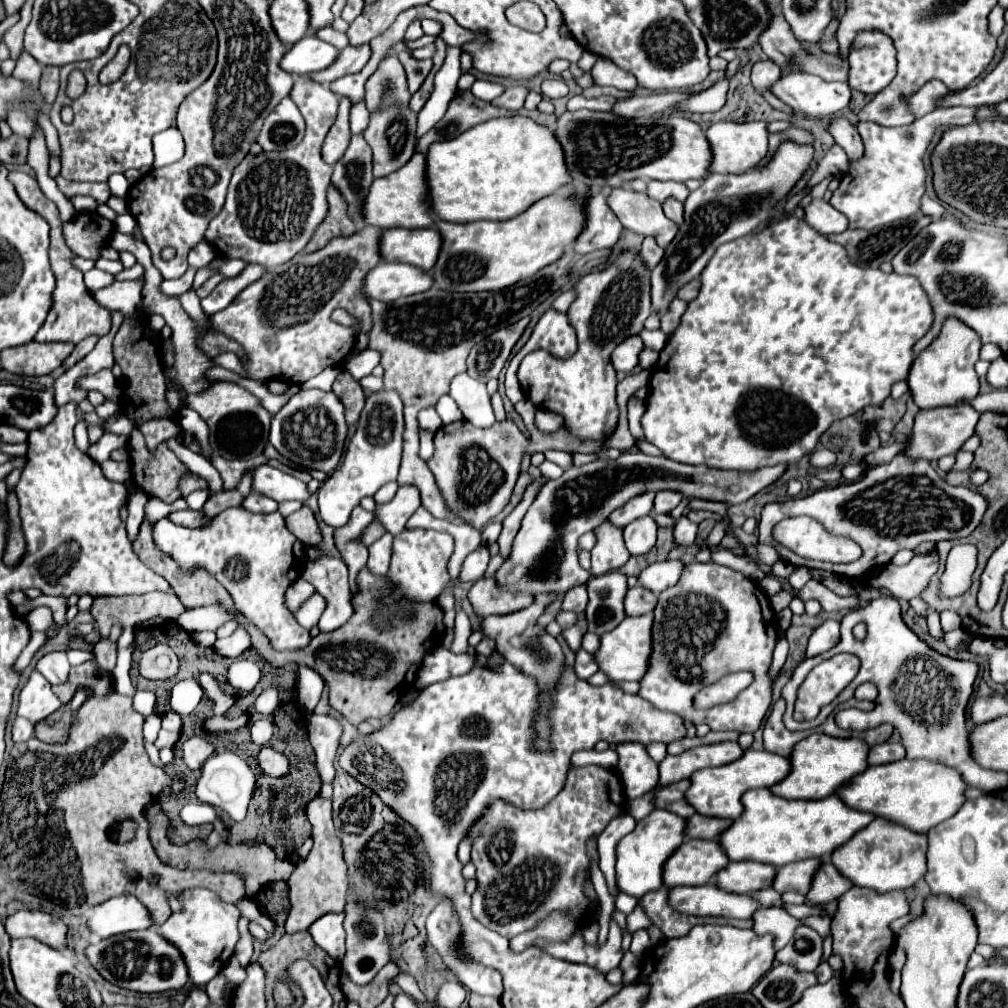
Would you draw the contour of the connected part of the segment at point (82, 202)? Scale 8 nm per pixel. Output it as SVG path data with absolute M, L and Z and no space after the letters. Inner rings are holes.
M78 195L76 197L70 197L69 199L72 201L72 204L74 205L76 211L81 211L85 208L95 210L99 206L98 203L96 203L96 201L90 196Z

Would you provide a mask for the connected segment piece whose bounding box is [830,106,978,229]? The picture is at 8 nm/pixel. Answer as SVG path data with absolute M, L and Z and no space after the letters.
M954 106L946 107L946 109L934 109L932 113L916 119L912 125L906 127L882 127L876 123L858 123L858 133L864 141L864 157L862 161L850 161L850 171L842 177L840 187L832 193L830 205L834 205L834 209L838 209L840 213L844 213L848 217L848 229L874 229L880 225L888 225L906 217L912 217L918 211L918 201L924 195L924 165L922 165L922 155L928 149L928 143L934 135L934 129L938 127L965 126L976 117L976 107Z

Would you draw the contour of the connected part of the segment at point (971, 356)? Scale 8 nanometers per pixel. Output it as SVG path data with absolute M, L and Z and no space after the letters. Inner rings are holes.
M946 319L938 341L934 341L922 355L918 355L910 367L908 387L912 391L912 399L920 409L932 407L952 407L958 403L968 403L978 395L978 375L974 371L974 363L978 361L978 351L982 341L978 333L970 327L962 325L956 319Z

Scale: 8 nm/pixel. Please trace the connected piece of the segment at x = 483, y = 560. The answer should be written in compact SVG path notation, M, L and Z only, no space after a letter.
M480 545L478 549L474 549L472 553L466 555L466 559L462 563L462 569L460 569L460 579L462 581L476 581L476 579L484 577L488 561L490 561L488 547Z

